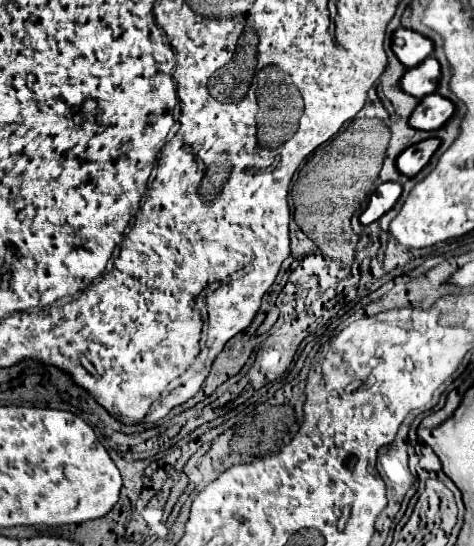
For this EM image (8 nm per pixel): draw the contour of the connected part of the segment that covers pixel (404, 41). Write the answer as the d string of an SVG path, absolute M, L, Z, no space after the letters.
M395 29L393 33L393 45L391 45L395 57L405 65L405 67L415 67L419 65L423 59L427 59L433 51L433 43L419 35L419 33L413 33L411 29Z

